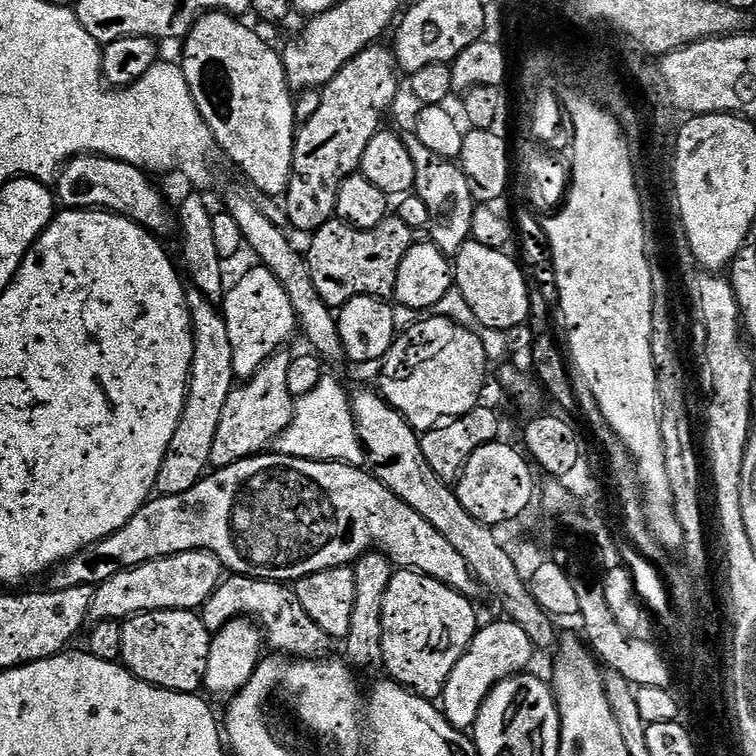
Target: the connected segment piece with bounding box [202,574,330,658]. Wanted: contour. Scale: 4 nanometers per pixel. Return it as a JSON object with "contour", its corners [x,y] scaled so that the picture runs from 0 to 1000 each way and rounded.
{"contour":[[[316,761],[307,762],[303,767],[300,763],[280,784],[280,790],[271,796],[267,813],[276,836],[290,837],[290,831],[311,815],[333,813],[344,819],[343,829],[352,837],[353,851],[356,847],[368,861],[393,862],[393,869],[397,870],[418,870],[427,864],[423,861],[437,852],[437,843],[418,827],[410,812],[405,812],[405,807],[399,807],[399,796],[394,796],[390,782],[385,776],[374,778],[370,770],[360,765]]]}

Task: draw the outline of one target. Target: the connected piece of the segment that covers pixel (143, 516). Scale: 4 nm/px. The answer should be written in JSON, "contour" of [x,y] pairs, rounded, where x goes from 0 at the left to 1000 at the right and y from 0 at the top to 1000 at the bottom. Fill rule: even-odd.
{"contour":[[[306,614],[271,628],[269,635],[246,648],[246,653],[208,655],[197,660],[181,675],[177,685],[167,690],[167,696],[132,716],[138,722],[136,739],[149,741],[153,749],[177,751],[183,746],[242,730],[278,730],[292,743],[303,742],[300,677],[320,630],[319,615]]]}

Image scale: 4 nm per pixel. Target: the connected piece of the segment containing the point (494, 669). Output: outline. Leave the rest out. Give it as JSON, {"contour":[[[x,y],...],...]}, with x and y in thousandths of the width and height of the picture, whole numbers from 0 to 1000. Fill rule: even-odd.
{"contour":[[[657,819],[655,823],[639,827],[622,849],[622,854],[611,865],[606,881],[595,892],[585,917],[585,940],[587,948],[602,963],[619,966],[635,948],[635,935],[640,925],[649,918],[657,905],[684,892],[692,890],[693,884],[704,873],[706,853],[702,844],[690,833],[690,828],[677,824],[676,819]]]}

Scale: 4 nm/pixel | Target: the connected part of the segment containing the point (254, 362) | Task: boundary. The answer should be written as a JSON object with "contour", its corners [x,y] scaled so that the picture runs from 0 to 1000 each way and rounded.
{"contour":[[[348,352],[325,361],[308,381],[306,377],[298,388],[294,411],[310,467],[311,495],[317,503],[329,501],[366,464],[365,458],[376,454],[394,434],[394,419],[382,390],[365,364]]]}

